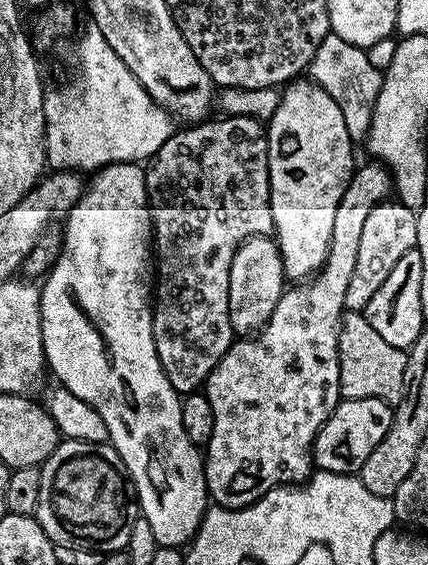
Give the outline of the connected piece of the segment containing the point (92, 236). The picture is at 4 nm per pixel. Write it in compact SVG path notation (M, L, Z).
M112 163L101 167L91 176L90 182L84 188L84 196L68 211L62 223L62 242L60 255L56 264L47 275L43 276L40 287L40 320L42 321L42 345L44 346L44 361L49 372L56 374L55 382L64 387L74 397L82 397L86 405L94 405L102 421L106 421L108 442L122 457L128 475L136 486L136 501L140 505L142 518L150 521L150 529L154 532L157 547L183 548L191 544L192 539L200 529L204 520L204 512L210 506L208 486L204 480L205 456L201 448L186 437L186 429L182 429L181 396L170 385L162 365L158 361L158 349L154 349L154 329L152 328L152 313L154 310L154 228L152 226L152 208L148 205L148 190L144 180L145 168L140 163Z

